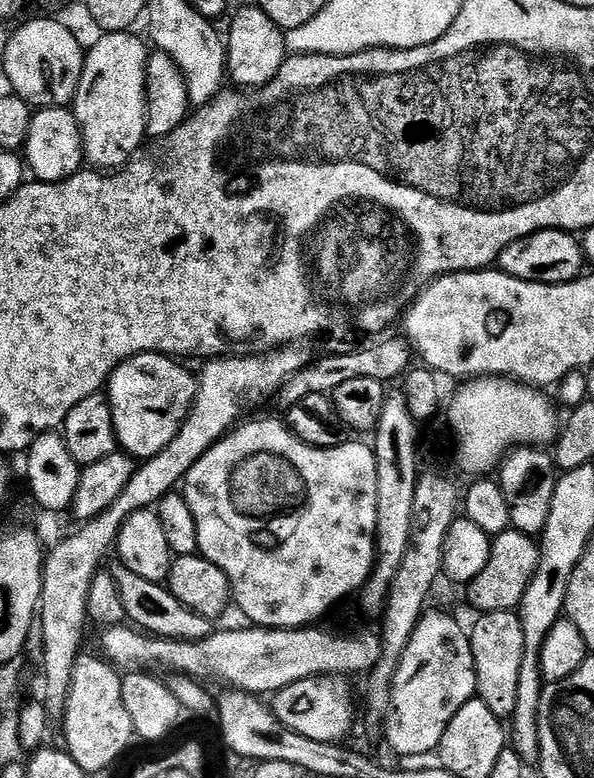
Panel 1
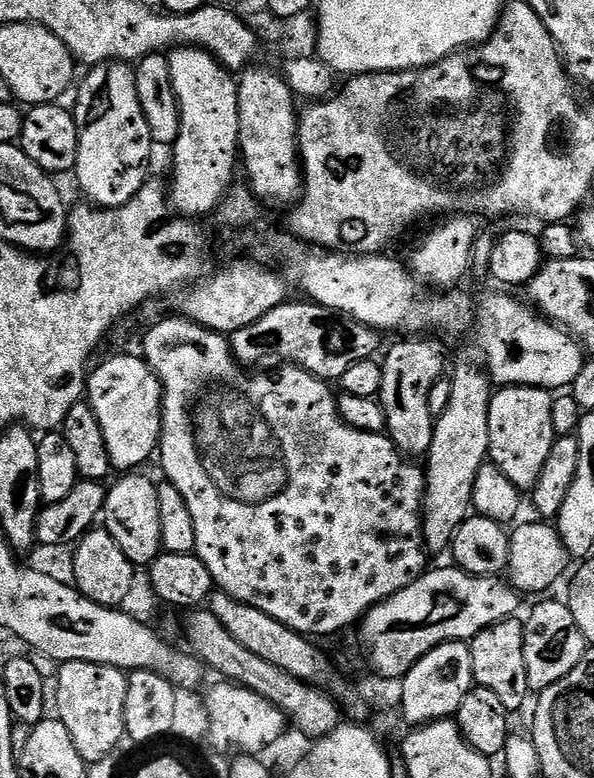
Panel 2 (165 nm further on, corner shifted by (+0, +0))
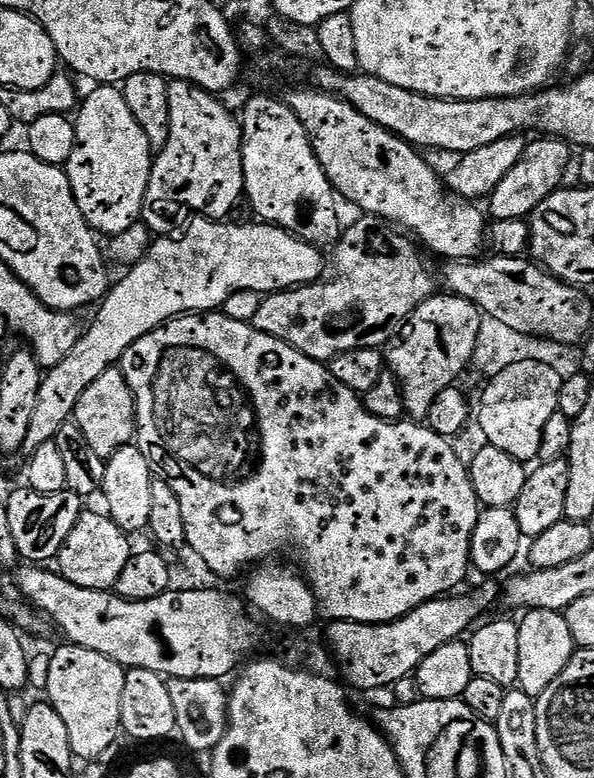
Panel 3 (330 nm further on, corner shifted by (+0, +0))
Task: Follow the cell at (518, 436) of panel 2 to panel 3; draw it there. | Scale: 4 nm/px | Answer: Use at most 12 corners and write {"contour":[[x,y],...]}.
{"contour":[[540,362],[491,377],[484,440],[536,460],[565,379]]}

